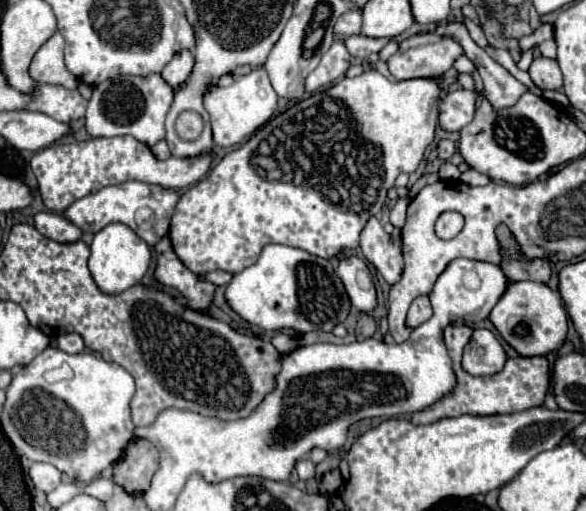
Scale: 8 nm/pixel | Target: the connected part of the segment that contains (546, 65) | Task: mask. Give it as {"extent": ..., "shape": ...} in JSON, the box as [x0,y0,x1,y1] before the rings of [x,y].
{"extent":[529,57,563,91],"shape":[[[539,57],[533,61],[533,65],[529,67],[529,75],[533,79],[533,83],[541,89],[547,91],[555,91],[563,87],[563,77],[561,77],[561,69],[557,65],[555,59],[545,59]]]}

